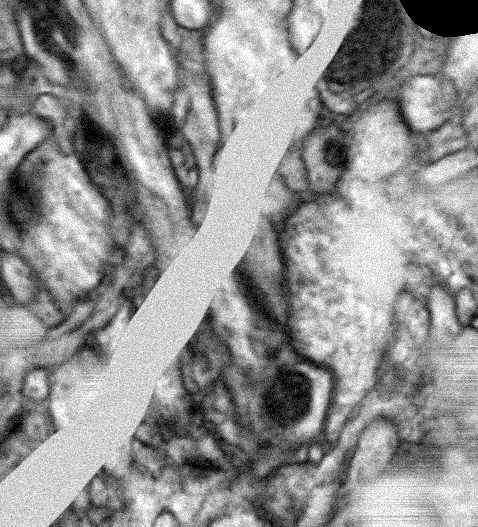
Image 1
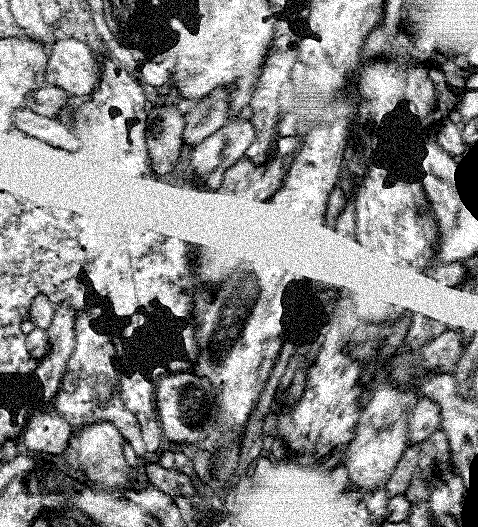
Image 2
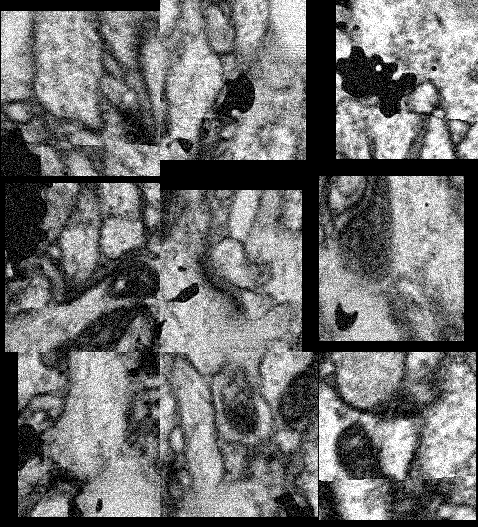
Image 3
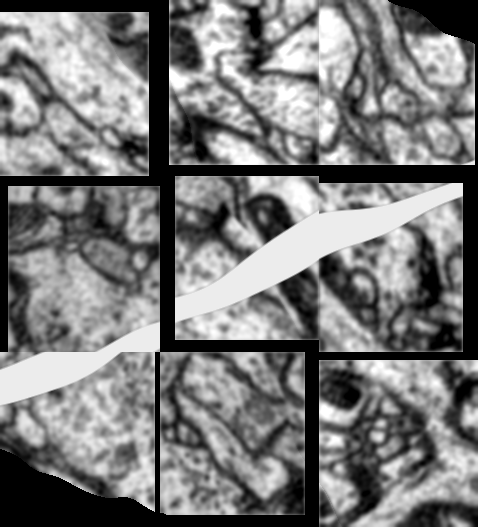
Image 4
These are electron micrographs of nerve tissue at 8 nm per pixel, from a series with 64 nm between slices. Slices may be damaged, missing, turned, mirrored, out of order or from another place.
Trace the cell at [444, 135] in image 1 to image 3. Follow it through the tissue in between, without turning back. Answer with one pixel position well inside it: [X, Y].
[256, 305]

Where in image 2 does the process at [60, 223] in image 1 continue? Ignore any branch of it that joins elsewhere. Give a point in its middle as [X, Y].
[394, 217]

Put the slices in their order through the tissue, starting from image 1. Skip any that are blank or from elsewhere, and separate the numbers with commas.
1, 2, 4, 3

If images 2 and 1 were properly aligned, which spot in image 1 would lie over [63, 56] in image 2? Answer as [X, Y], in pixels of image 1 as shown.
[442, 91]

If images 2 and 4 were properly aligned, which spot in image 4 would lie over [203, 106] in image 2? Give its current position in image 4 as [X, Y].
[103, 211]

